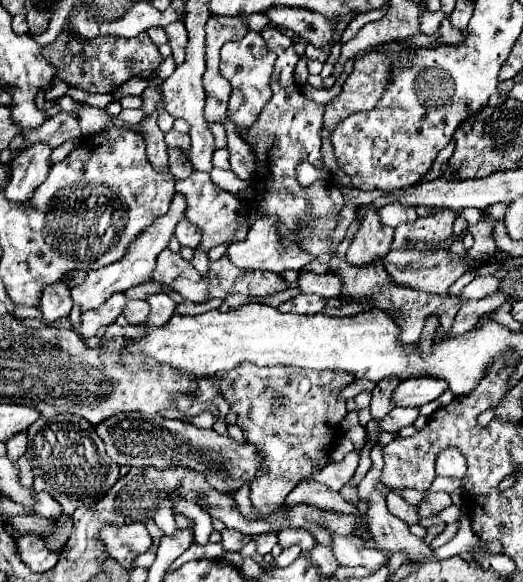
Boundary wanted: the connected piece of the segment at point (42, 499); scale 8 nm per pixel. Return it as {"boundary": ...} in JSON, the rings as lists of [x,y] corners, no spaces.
{"boundary":[[[46,491],[34,493],[34,501],[36,501],[34,509],[36,509],[42,517],[46,517],[46,519],[50,519],[50,517],[60,517],[60,515],[62,515],[62,507],[60,507],[52,497],[48,497]]]}

